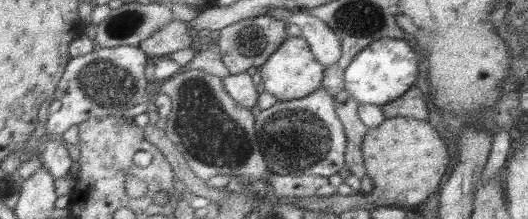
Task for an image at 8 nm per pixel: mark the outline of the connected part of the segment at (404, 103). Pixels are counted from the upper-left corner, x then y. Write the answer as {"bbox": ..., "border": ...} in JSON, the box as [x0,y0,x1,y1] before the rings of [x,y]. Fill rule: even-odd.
{"bbox":[381,86,428,120],"border":[[[417,86],[410,88],[404,95],[381,106],[386,118],[406,116],[416,120],[428,120],[428,106],[425,95]]]}

